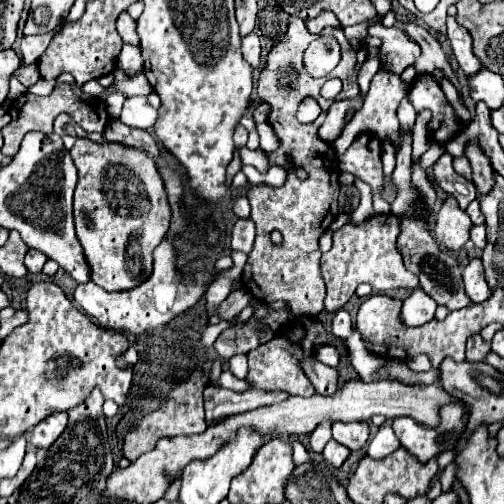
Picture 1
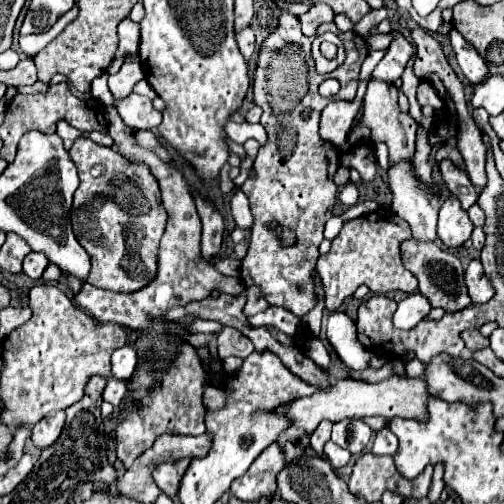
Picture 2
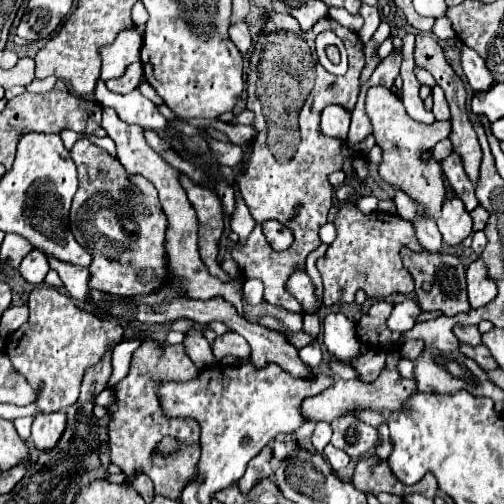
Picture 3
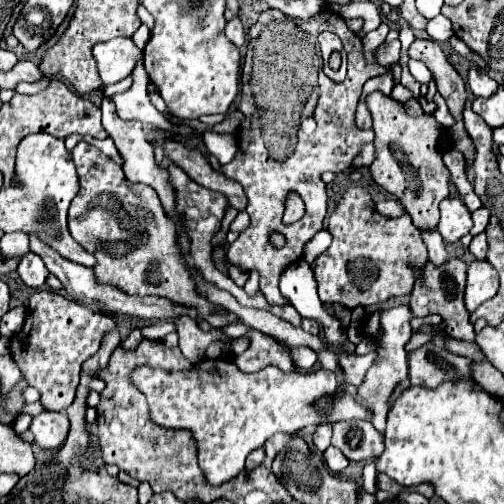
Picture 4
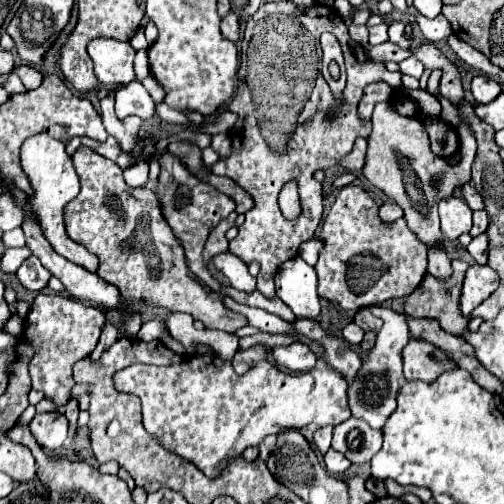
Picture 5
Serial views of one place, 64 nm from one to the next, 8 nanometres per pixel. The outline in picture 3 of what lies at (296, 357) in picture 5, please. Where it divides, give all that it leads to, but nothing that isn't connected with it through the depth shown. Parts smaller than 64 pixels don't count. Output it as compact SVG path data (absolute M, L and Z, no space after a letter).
M314 340L314 342L310 342L308 346L300 348L298 354L300 354L300 358L302 358L306 364L310 364L310 368L318 368L318 366L322 364L322 360L324 360L322 344L320 344L318 340Z

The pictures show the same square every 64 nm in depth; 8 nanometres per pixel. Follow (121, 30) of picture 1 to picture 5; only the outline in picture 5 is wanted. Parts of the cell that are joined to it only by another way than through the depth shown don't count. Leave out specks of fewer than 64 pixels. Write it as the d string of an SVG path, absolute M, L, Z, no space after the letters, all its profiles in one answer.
M98 38L88 44L88 54L94 60L94 72L104 86L130 84L134 80L136 50L130 42Z

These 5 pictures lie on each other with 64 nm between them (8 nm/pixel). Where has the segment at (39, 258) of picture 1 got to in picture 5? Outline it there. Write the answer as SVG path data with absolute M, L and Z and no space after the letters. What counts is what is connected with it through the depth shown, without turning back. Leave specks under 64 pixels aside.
M30 256L30 258L26 258L22 262L22 266L18 268L16 276L18 276L18 280L22 282L24 288L38 292L38 290L42 290L48 284L48 278L52 274L40 264L40 260L36 256Z

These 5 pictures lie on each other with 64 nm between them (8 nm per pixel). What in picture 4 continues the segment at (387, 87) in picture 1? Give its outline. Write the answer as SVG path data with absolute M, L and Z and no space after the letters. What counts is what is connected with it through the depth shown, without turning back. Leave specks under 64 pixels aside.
M382 92L368 94L366 106L372 114L376 132L376 160L370 166L372 178L402 202L418 228L436 228L440 218L438 204L448 198L450 182L442 156L436 152L438 140L446 132L446 126L442 126L433 116L408 116L400 102Z

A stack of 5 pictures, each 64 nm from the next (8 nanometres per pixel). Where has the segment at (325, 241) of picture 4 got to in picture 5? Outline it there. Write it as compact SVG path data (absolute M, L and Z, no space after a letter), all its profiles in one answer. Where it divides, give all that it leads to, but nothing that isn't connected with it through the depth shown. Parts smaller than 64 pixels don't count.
M316 236L316 238L312 238L312 240L308 240L308 242L304 242L304 244L300 246L300 256L302 256L310 266L314 266L316 260L318 260L320 250L322 250L322 238Z

